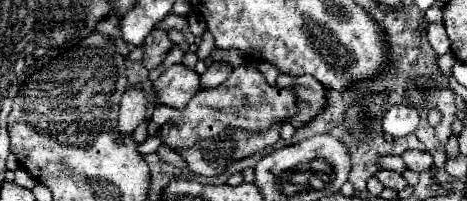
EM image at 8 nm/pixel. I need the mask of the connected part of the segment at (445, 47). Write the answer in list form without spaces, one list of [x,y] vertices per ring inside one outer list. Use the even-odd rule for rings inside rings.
[[[430,24],[428,26],[428,42],[430,42],[430,46],[434,48],[436,54],[450,52],[450,44],[448,44],[448,38],[446,38],[442,24]]]

